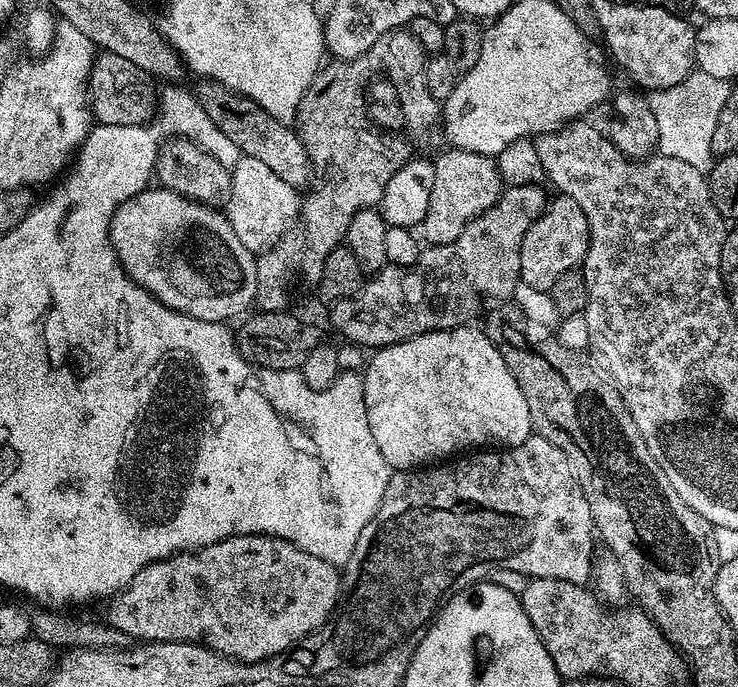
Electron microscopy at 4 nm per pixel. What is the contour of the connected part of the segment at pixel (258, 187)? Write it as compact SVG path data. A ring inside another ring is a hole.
M240 158L231 173L232 185L226 205L228 221L234 226L242 246L246 246L254 254L265 252L297 223L302 203L301 193L282 182L282 178L278 178L278 174L270 170L270 166L258 162L258 158Z

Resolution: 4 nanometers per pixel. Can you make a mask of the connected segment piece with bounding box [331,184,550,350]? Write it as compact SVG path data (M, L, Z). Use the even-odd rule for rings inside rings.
M531 184L530 186L514 186L513 188L505 187L500 193L500 197L494 202L494 206L490 206L490 210L486 210L478 218L474 218L466 226L466 230L462 230L462 234L458 234L458 238L453 244L433 244L425 247L420 253L420 260L417 264L413 264L411 268L397 268L395 266L385 266L381 272L375 273L371 278L365 279L364 287L358 294L354 294L345 300L335 301L331 305L332 308L332 324L349 340L352 344L361 344L367 350L379 350L397 344L398 342L406 342L415 336L421 336L427 332L441 332L447 328L461 327L476 311L480 308L480 300L496 300L492 302L504 302L512 298L515 294L515 288L521 282L520 278L520 251L522 250L522 238L526 238L526 230L533 222L541 216L545 208L550 203L550 196L544 193L545 189L539 184Z

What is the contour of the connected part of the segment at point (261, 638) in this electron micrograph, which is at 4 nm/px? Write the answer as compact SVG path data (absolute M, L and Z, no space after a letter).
M231 536L222 542L214 542L205 548L197 548L194 552L180 552L176 556L168 556L164 560L156 560L146 565L125 588L111 597L108 608L107 623L116 627L123 634L130 635L133 641L147 642L166 640L170 643L201 644L211 652L221 652L223 656L229 656L231 660L265 660L276 656L280 652L287 652L295 644L305 640L307 636L320 629L336 610L336 603L340 601L341 573L337 565L330 562L322 562L322 558L314 558L314 554L306 554L306 550L298 550L288 540L279 540L273 536Z

